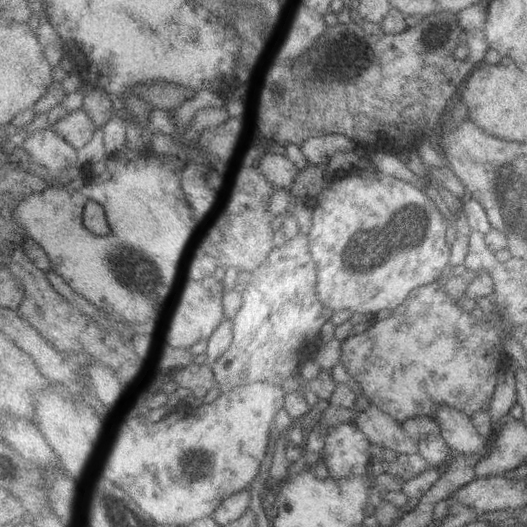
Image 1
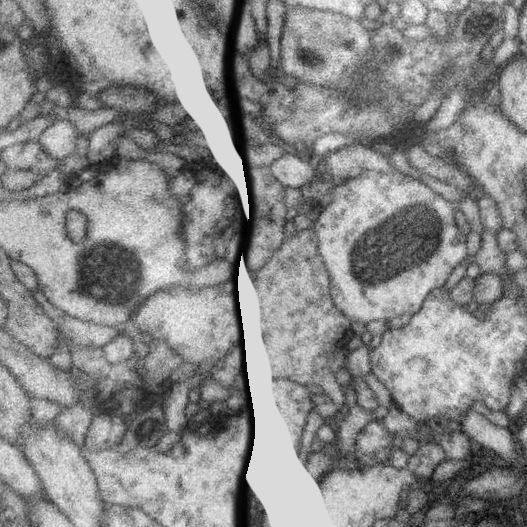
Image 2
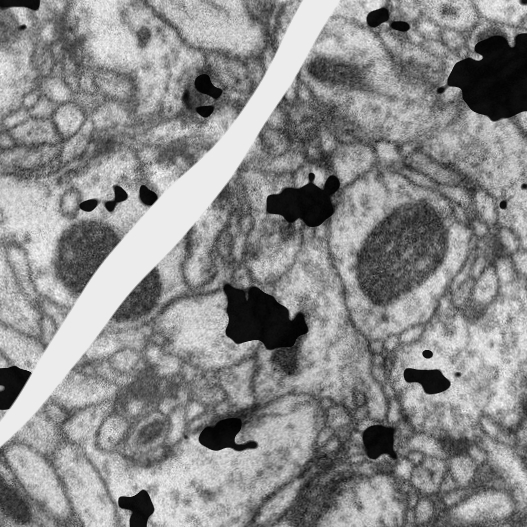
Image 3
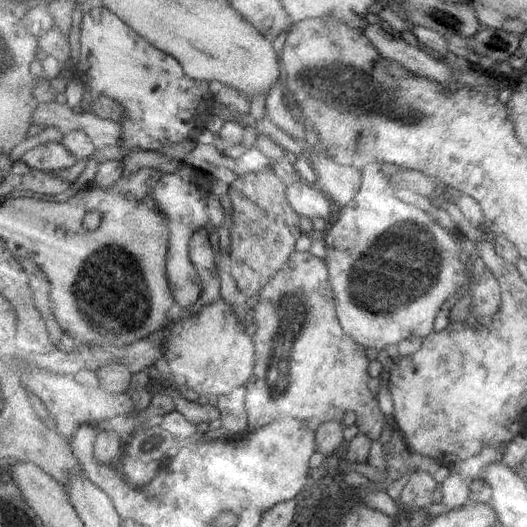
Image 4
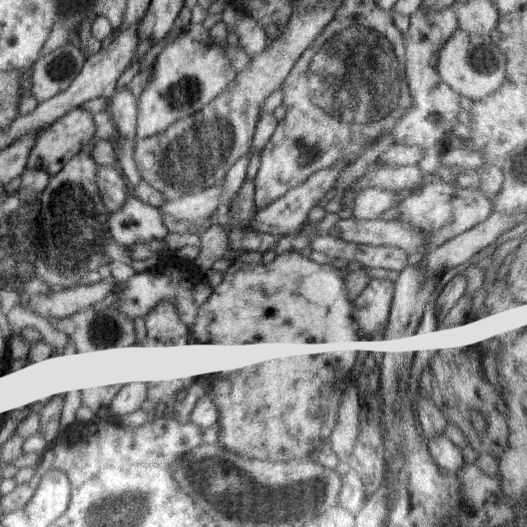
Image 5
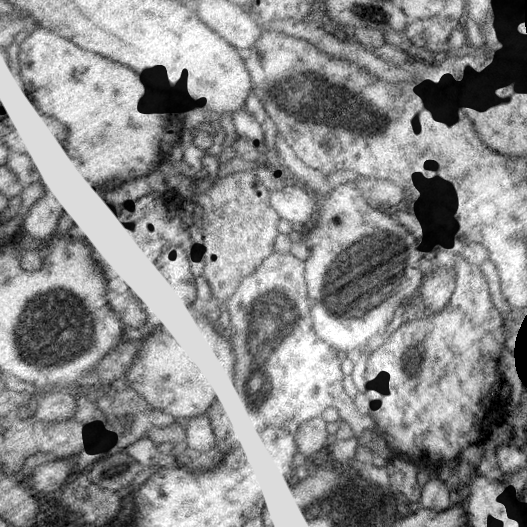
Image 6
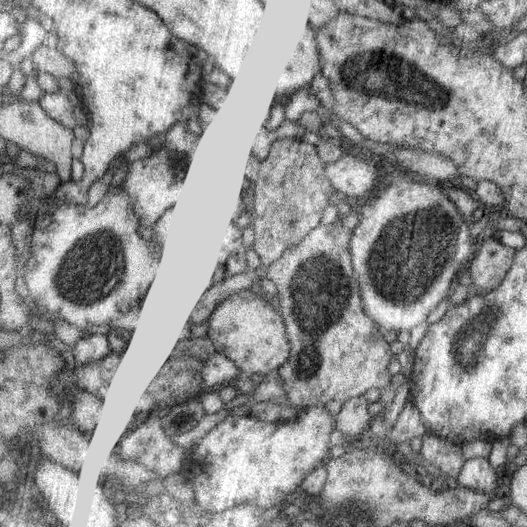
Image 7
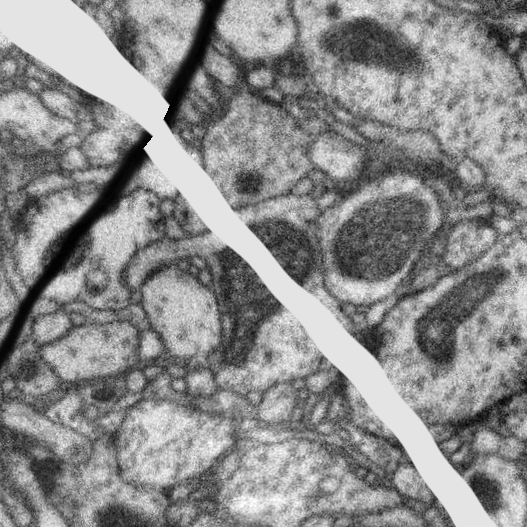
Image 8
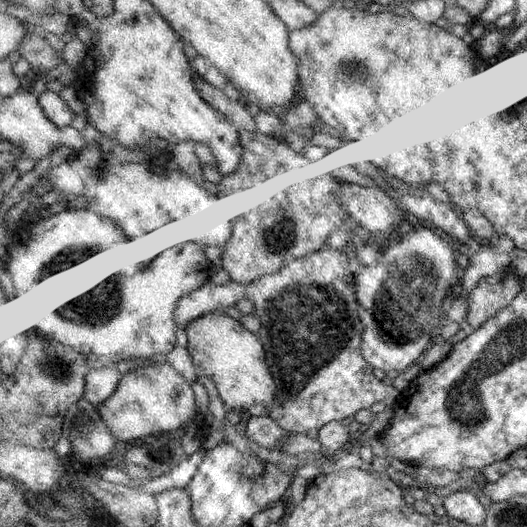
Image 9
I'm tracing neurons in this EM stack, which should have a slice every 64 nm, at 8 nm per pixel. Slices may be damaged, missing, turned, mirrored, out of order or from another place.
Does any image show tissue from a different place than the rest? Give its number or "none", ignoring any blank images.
5

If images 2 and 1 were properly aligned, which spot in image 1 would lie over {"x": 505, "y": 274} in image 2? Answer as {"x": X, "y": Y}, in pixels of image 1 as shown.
{"x": 495, "y": 268}

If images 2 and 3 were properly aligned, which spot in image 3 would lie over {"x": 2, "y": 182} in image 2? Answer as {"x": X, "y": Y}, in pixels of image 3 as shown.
{"x": 9, "y": 160}

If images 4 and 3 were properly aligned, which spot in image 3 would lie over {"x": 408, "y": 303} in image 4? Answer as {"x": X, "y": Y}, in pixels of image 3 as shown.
{"x": 410, "y": 294}

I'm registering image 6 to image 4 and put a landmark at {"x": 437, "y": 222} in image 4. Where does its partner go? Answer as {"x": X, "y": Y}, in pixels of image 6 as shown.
{"x": 412, "y": 232}

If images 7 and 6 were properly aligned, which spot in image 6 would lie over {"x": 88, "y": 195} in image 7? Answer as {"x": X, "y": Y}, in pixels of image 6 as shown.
{"x": 32, "y": 258}

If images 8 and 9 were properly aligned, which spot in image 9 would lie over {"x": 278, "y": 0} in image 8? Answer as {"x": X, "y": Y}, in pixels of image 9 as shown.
{"x": 274, "y": 34}

